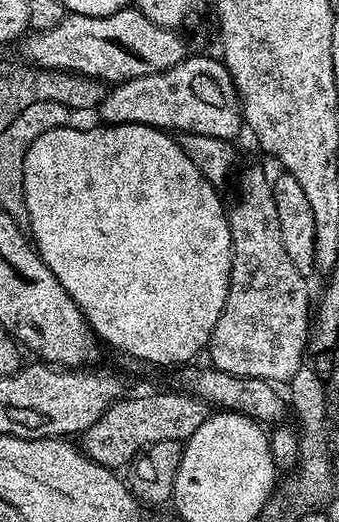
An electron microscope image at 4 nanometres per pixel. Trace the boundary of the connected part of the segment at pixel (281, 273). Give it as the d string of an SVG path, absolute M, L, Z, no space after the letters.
M250 166L242 174L242 179L238 182L238 199L231 205L228 210L230 220L230 235L232 236L232 268L230 269L230 287L228 288L228 296L224 300L224 308L220 312L220 320L216 320L216 328L210 337L210 345L208 347L209 361L215 370L223 370L232 376L240 376L241 378L259 378L265 382L273 382L275 384L289 383L291 378L296 376L296 372L300 368L302 359L305 355L308 345L308 339L312 334L312 302L310 306L310 290L306 287L308 282L307 275L296 272L296 264L292 264L288 252L284 252L284 240L280 236L280 216L276 212L276 200L274 199L274 188L271 179L266 179L266 174L258 166Z

